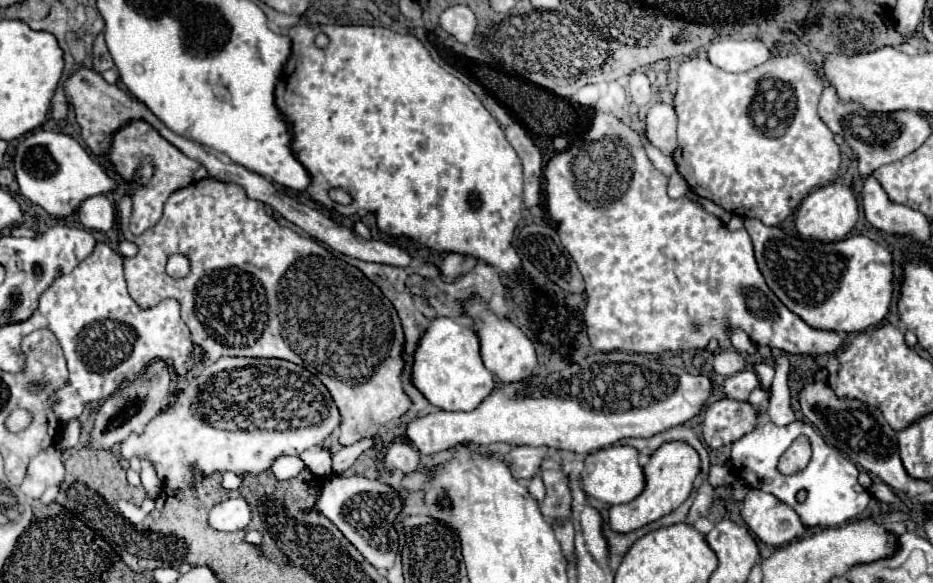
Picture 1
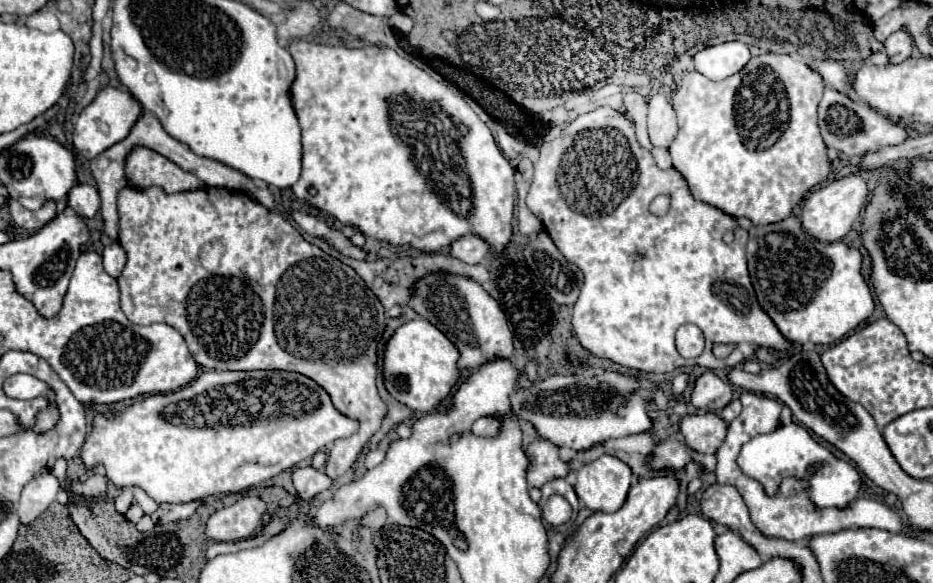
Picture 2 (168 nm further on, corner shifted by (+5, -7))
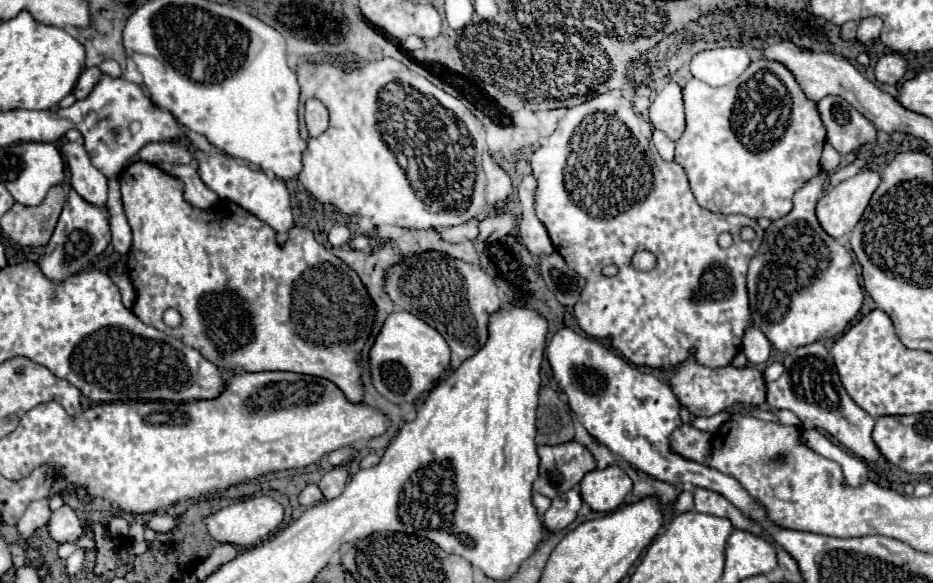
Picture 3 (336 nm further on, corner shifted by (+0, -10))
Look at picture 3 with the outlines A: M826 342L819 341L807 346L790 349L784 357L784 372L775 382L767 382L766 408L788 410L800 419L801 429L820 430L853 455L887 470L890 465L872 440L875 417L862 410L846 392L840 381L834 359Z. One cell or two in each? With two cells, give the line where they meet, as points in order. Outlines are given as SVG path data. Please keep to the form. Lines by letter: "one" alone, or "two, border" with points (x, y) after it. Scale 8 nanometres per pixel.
A: one

